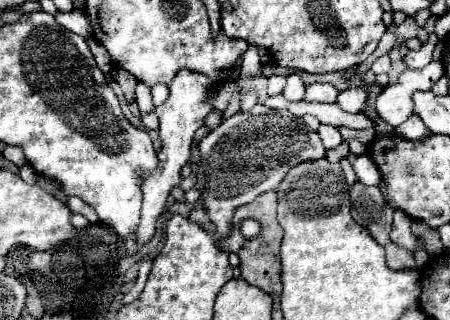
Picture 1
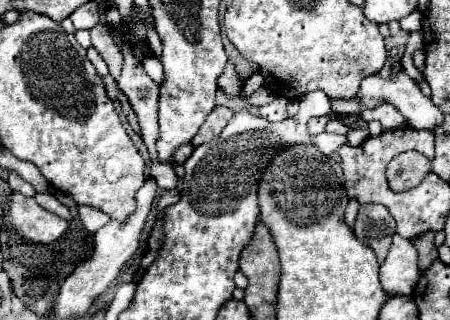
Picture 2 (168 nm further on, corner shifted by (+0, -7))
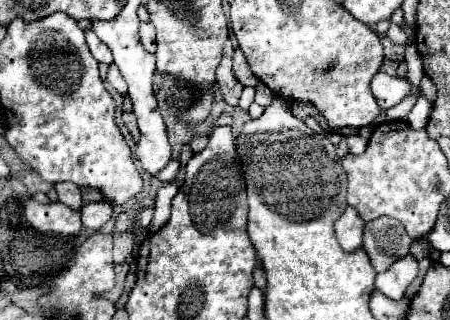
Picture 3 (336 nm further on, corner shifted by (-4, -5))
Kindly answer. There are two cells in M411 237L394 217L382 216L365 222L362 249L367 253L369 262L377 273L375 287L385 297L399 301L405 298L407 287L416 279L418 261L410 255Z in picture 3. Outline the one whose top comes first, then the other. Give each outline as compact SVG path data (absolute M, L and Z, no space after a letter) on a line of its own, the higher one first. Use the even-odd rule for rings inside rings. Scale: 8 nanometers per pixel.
M382 216L365 222L362 249L379 274L410 254L411 237L394 217Z
M407 254L394 265L389 266L384 272L376 275L375 287L385 297L399 301L405 298L407 287L416 279L418 261Z

